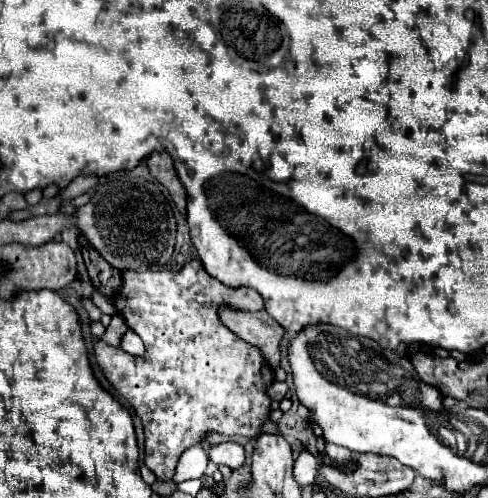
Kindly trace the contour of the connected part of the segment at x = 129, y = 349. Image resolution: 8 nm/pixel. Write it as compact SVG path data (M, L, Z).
M127 329L123 333L123 337L121 337L121 349L125 353L129 353L129 355L143 355L145 353L145 345L143 345L141 337L135 331L131 331L131 329Z

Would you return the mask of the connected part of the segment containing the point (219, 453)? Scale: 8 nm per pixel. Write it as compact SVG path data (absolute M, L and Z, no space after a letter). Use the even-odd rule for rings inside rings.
M227 441L227 443L219 443L219 445L209 445L209 461L217 463L217 465L227 465L231 469L237 469L245 463L245 451L239 443Z

